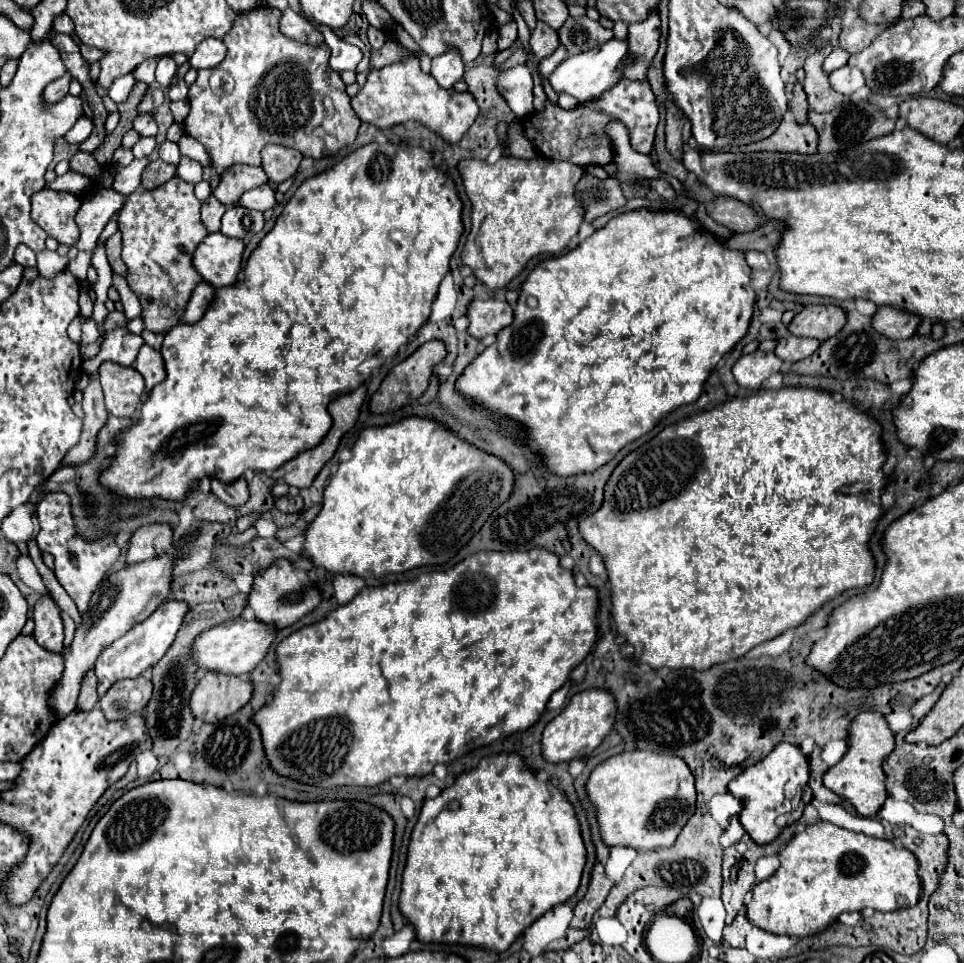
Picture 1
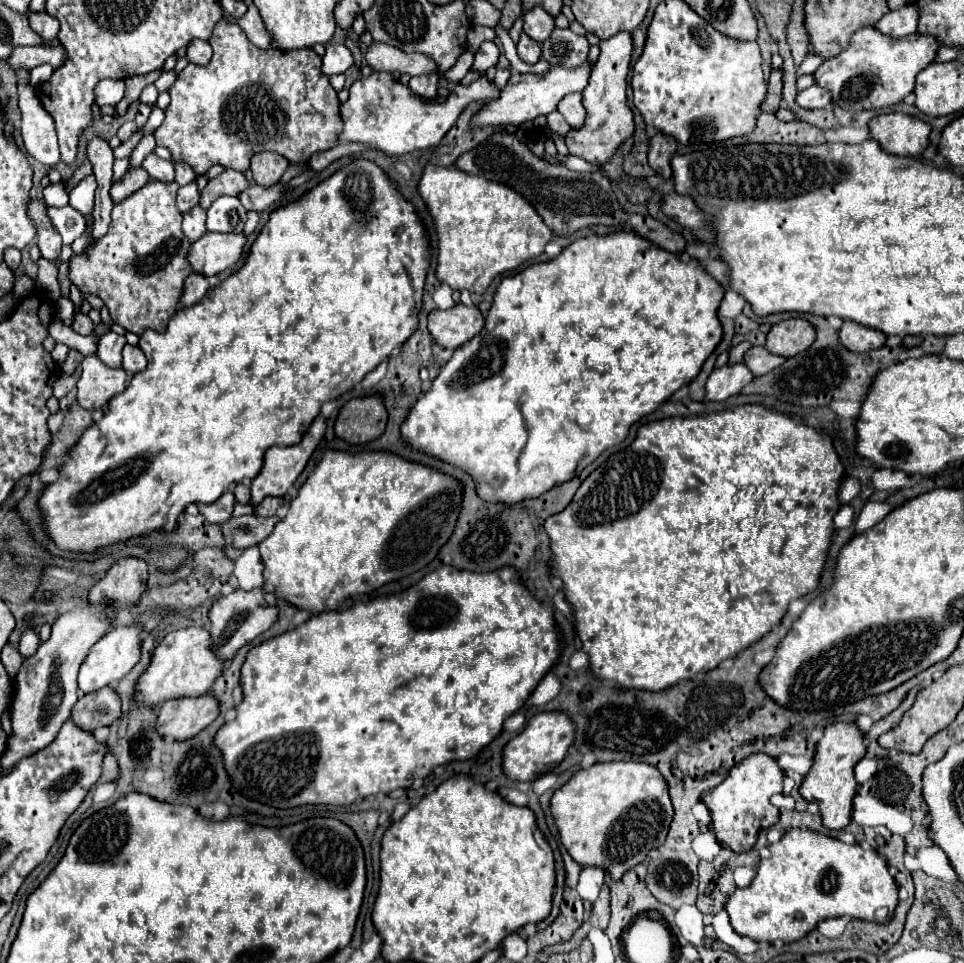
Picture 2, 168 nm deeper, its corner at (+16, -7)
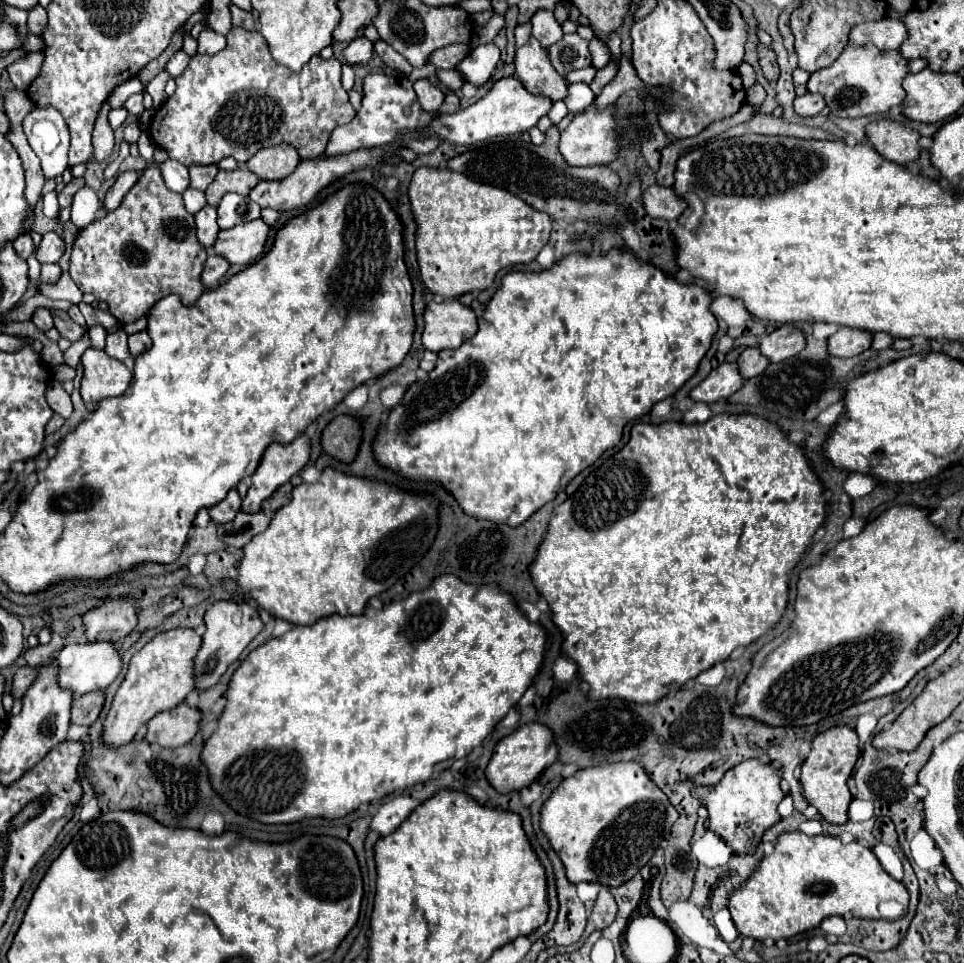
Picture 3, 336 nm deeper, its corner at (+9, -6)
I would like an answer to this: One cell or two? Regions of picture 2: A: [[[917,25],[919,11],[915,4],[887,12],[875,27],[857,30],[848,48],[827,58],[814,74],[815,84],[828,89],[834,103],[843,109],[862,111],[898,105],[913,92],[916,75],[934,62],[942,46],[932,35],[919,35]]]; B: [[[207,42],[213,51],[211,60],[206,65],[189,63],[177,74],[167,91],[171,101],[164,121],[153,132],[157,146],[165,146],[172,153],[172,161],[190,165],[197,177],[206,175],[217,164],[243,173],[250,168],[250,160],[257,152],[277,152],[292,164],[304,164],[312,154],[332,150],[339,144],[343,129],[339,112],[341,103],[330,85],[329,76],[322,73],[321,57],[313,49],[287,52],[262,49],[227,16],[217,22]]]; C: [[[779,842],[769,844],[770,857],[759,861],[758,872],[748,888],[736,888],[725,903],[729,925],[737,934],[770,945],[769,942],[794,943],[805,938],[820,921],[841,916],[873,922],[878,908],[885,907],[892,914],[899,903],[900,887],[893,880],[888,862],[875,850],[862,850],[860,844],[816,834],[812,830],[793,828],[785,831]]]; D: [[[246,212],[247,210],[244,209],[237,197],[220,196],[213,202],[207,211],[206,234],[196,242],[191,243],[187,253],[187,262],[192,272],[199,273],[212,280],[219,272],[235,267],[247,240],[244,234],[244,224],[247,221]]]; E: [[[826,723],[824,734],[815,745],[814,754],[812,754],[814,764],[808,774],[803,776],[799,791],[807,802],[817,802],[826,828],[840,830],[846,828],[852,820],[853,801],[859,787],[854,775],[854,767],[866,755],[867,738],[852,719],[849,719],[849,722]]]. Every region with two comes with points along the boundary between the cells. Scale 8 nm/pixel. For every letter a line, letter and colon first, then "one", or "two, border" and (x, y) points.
A: two, border (875, 26), (878, 30), (893, 37), (916, 33)
B: one
C: one
D: two, border (207, 232), (213, 231), (222, 234), (243, 233)
E: one

